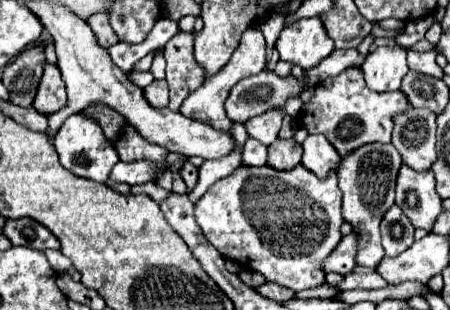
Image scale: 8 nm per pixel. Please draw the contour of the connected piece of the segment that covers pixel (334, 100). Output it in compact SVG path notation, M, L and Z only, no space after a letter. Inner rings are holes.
M351 67L337 77L329 77L321 81L315 89L315 95L309 103L303 105L301 113L295 117L297 125L305 125L309 133L323 133L337 153L343 157L349 151L365 145L365 143L391 143L393 117L405 113L409 109L409 101L403 91L391 93L375 93L367 89L363 81L363 69Z

